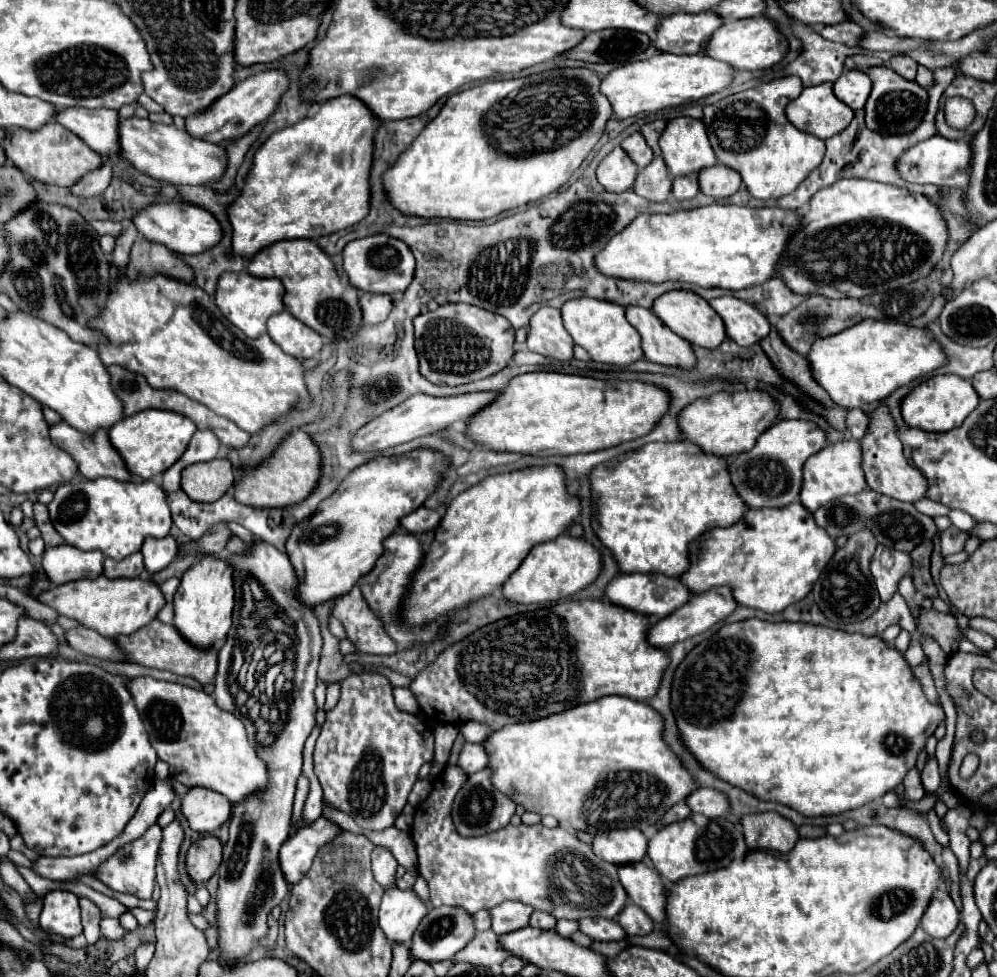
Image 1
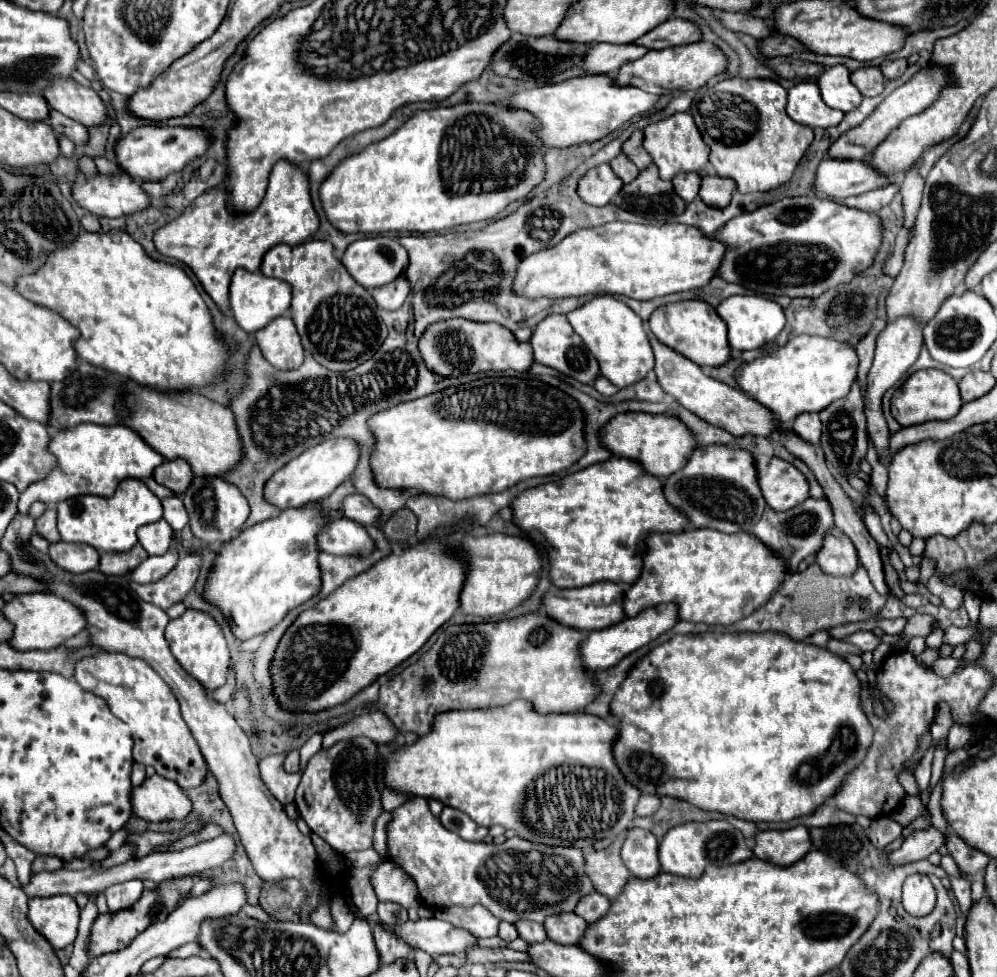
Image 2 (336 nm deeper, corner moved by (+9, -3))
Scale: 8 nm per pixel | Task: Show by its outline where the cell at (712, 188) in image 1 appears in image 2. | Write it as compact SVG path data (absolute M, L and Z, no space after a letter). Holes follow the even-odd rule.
M710 174L702 180L700 186L700 198L708 204L708 206L716 206L716 208L724 208L730 204L732 194L736 190L736 182L732 178L720 178L716 174Z

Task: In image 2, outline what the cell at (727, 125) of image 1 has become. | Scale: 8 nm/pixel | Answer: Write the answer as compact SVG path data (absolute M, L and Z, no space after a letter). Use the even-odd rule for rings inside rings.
M728 78L720 80L716 86L704 86L696 92L690 114L704 138L710 146L710 164L718 172L718 176L732 178L738 184L742 194L748 192L766 192L774 190L780 184L788 182L794 174L800 158L806 154L808 146L814 140L814 132L808 126L792 122L786 116L786 90L776 80L744 80L744 78Z

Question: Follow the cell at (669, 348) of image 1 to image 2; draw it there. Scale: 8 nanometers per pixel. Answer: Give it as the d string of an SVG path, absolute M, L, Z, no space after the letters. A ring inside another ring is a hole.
M652 338L650 342L652 342L654 356L656 356L654 372L658 376L662 390L672 394L684 408L698 414L702 420L730 432L732 436L748 436L750 434L750 436L770 438L782 428L780 420L776 420L776 416L772 416L772 412L768 412L768 408L764 408L760 402L748 400L748 396L744 396L744 392L706 376L698 364L694 364L692 360L688 360L686 356L682 356L678 352L672 352L664 344L658 344L656 338Z

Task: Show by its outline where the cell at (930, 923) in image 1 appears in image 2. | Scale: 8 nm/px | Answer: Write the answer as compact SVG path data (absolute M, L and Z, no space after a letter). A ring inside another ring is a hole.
M924 874L908 876L902 886L902 904L914 916L926 916L928 912L932 912L936 904L936 890L930 878Z

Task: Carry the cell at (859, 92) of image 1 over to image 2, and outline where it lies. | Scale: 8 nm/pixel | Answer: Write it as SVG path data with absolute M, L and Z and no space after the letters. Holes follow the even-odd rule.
M832 66L826 68L818 76L818 86L822 92L822 100L836 110L850 112L860 106L862 94L850 82L850 72L846 66Z

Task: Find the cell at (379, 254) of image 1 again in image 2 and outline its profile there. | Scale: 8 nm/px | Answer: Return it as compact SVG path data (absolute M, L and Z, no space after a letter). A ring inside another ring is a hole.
M372 236L352 242L342 264L364 288L378 288L396 280L408 266L408 254L398 238Z

